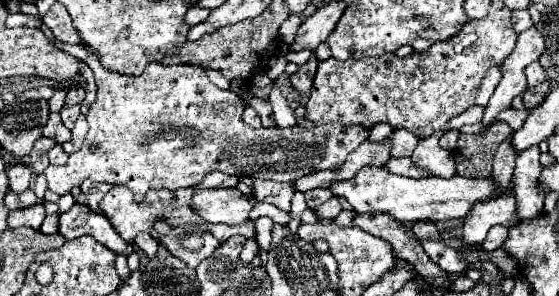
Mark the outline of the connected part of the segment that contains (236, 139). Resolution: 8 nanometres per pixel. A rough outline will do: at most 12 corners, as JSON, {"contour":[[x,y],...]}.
{"contour":[[199,66],[105,70],[49,190],[195,186],[339,168],[355,124],[255,130]]}

